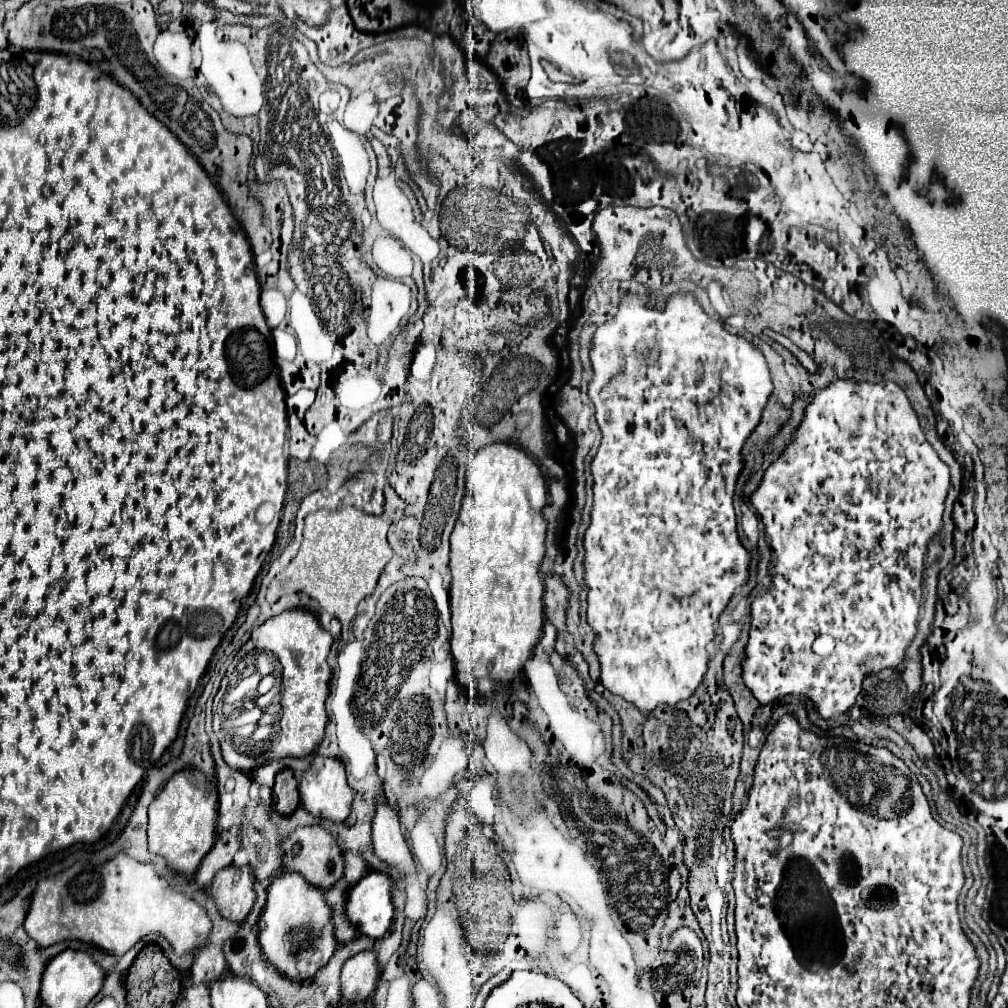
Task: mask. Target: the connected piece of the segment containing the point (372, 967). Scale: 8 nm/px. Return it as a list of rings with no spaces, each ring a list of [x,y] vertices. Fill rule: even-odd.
[[[363,951],[351,959],[341,969],[341,995],[351,1003],[365,1001],[373,991],[379,977],[377,957],[373,951]]]

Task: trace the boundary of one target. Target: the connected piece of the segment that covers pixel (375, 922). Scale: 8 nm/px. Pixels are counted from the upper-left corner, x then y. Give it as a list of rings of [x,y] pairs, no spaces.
[[[371,871],[357,881],[347,897],[347,919],[357,927],[357,931],[371,939],[383,937],[393,921],[393,903],[389,889],[389,875]]]

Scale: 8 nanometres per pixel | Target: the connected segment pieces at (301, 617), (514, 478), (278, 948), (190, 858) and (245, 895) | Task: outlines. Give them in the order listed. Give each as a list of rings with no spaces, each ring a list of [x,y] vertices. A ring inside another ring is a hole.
[[[293,609],[283,611],[277,617],[267,619],[263,625],[253,629],[251,643],[257,649],[271,651],[285,673],[283,683],[283,697],[281,697],[281,735],[275,741],[273,749],[269,751],[269,759],[283,759],[283,757],[307,757],[313,753],[325,735],[327,725],[327,713],[325,713],[325,699],[329,695],[329,679],[331,679],[331,667],[327,665],[327,653],[331,649],[333,637],[329,631],[321,627],[315,615],[311,615],[305,609]],[[261,639],[267,639],[269,643],[261,645]]]
[[[493,443],[479,449],[469,463],[467,491],[455,529],[451,533],[451,655],[455,659],[455,677],[469,693],[479,699],[477,683],[489,677],[495,683],[511,685],[523,671],[531,657],[541,633],[543,633],[543,579],[539,573],[541,559],[545,555],[545,531],[543,507],[547,505],[547,481],[531,455],[509,443]]]
[[[277,871],[277,877],[269,887],[267,905],[261,915],[259,941],[267,961],[287,979],[311,979],[321,967],[327,965],[337,947],[331,907],[327,905],[323,891],[309,885],[299,873]]]
[[[197,769],[175,773],[163,791],[149,805],[149,851],[165,857],[169,869],[181,875],[193,875],[199,863],[215,843],[217,789]]]
[[[227,867],[223,871],[219,871],[213,879],[211,885],[211,897],[215,897],[215,905],[223,911],[225,919],[243,923],[243,919],[249,915],[253,901],[255,901],[255,893],[253,893],[253,875],[249,867]]]

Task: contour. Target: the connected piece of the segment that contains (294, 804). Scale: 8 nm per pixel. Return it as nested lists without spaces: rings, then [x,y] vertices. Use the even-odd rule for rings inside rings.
[[[291,769],[279,771],[275,785],[273,785],[273,797],[275,797],[275,811],[279,815],[291,815],[299,807],[299,791],[297,781],[291,773]]]

